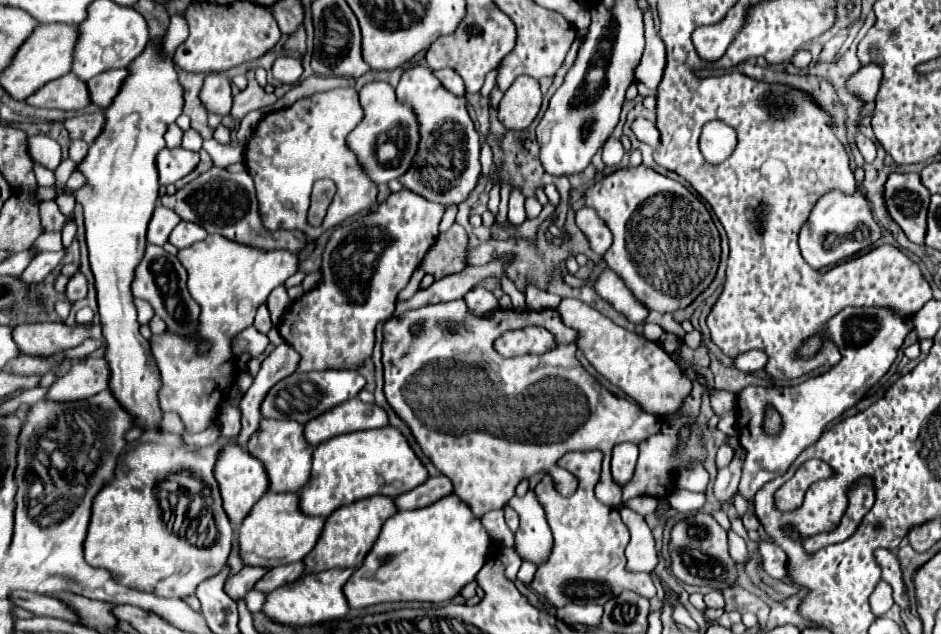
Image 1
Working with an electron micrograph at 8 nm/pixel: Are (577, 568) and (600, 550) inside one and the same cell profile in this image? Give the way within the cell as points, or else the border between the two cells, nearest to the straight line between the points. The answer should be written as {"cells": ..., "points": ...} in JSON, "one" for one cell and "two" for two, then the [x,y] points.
{"cells":"one","points":[[584,550]]}

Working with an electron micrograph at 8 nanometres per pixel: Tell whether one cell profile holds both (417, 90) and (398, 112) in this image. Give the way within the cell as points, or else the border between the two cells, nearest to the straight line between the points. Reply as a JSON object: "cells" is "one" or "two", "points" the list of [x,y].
{"cells":"two","points":[[394,89],[396,96],[401,101],[413,107],[416,111],[417,119],[420,120],[421,142],[413,165]]}

